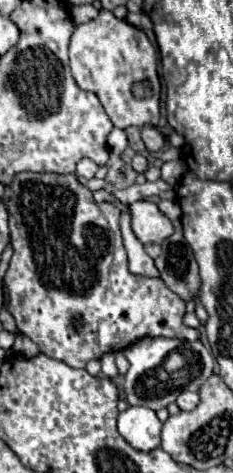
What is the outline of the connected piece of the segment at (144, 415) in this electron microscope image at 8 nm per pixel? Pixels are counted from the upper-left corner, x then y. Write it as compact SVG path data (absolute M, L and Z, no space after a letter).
M128 406L128 410L118 416L120 436L140 452L152 452L160 446L162 422L156 412L144 406Z

